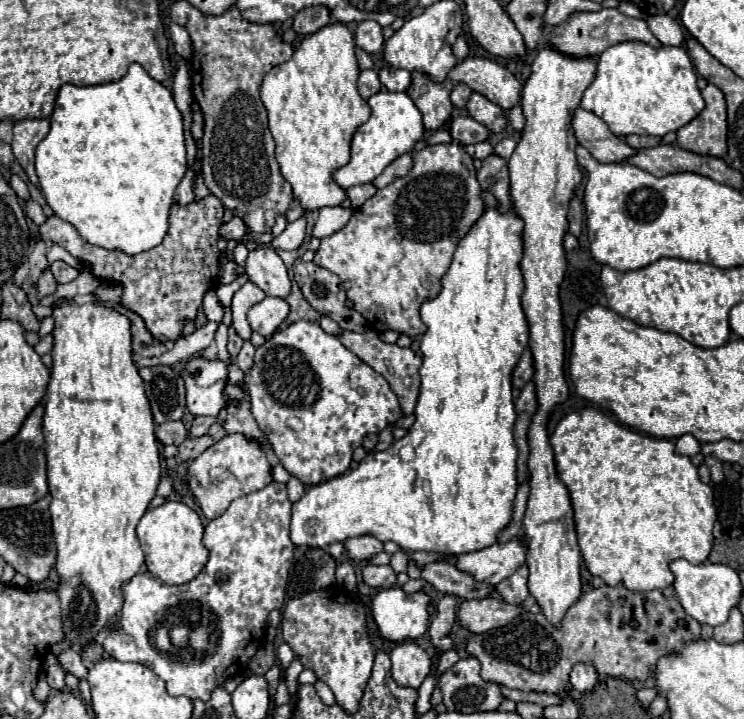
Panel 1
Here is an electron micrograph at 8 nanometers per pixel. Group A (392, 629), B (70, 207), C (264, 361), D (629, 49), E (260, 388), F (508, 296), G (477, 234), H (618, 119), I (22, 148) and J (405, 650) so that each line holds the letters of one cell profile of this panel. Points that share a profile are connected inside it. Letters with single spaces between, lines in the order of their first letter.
A
B
C E
D H
F G
I
J

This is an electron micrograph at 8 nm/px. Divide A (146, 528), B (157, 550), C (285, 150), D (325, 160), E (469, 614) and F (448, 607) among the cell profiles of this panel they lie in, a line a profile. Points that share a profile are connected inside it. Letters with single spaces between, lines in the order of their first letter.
A B
C D
E
F

